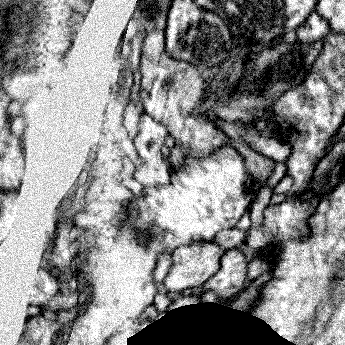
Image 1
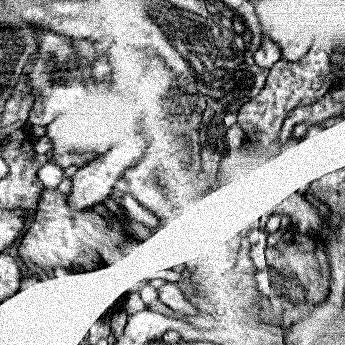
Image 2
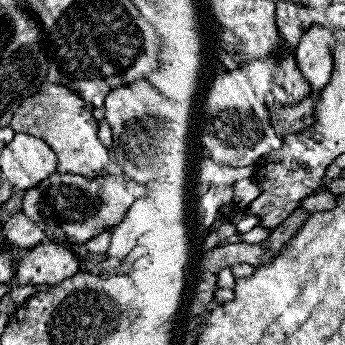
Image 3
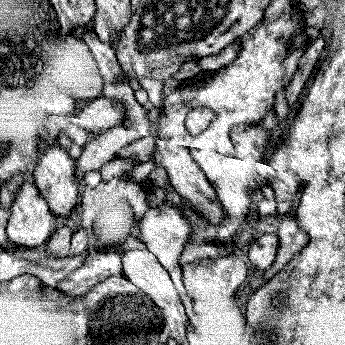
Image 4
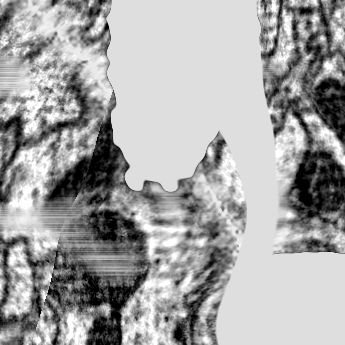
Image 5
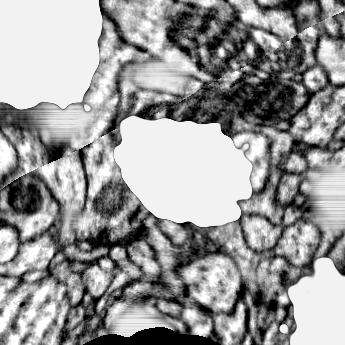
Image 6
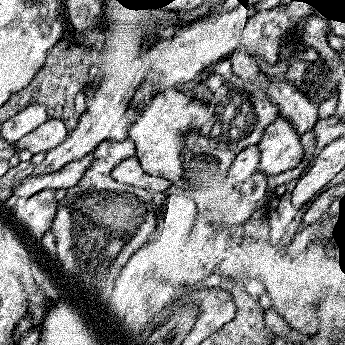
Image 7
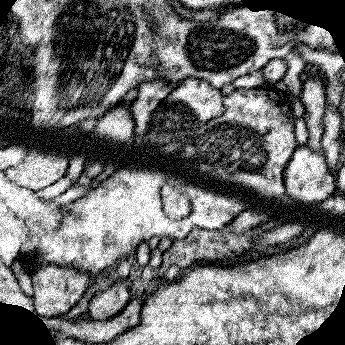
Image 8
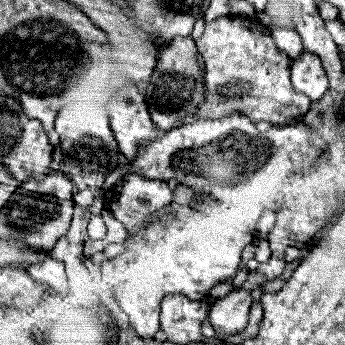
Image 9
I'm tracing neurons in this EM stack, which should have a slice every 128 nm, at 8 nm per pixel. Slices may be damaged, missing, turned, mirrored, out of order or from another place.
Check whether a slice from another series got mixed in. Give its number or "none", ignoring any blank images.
5

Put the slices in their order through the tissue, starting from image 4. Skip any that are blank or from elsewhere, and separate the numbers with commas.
4, 8, 9, 3, 1, 2, 6, 7

